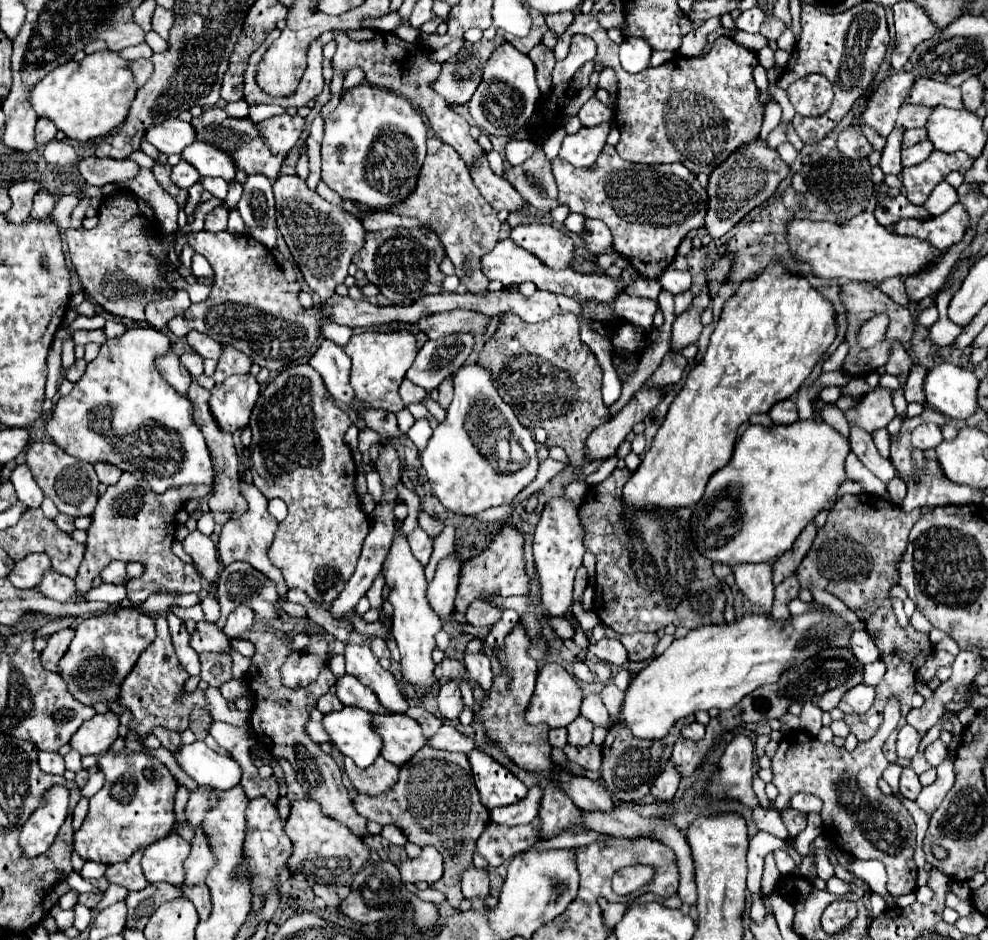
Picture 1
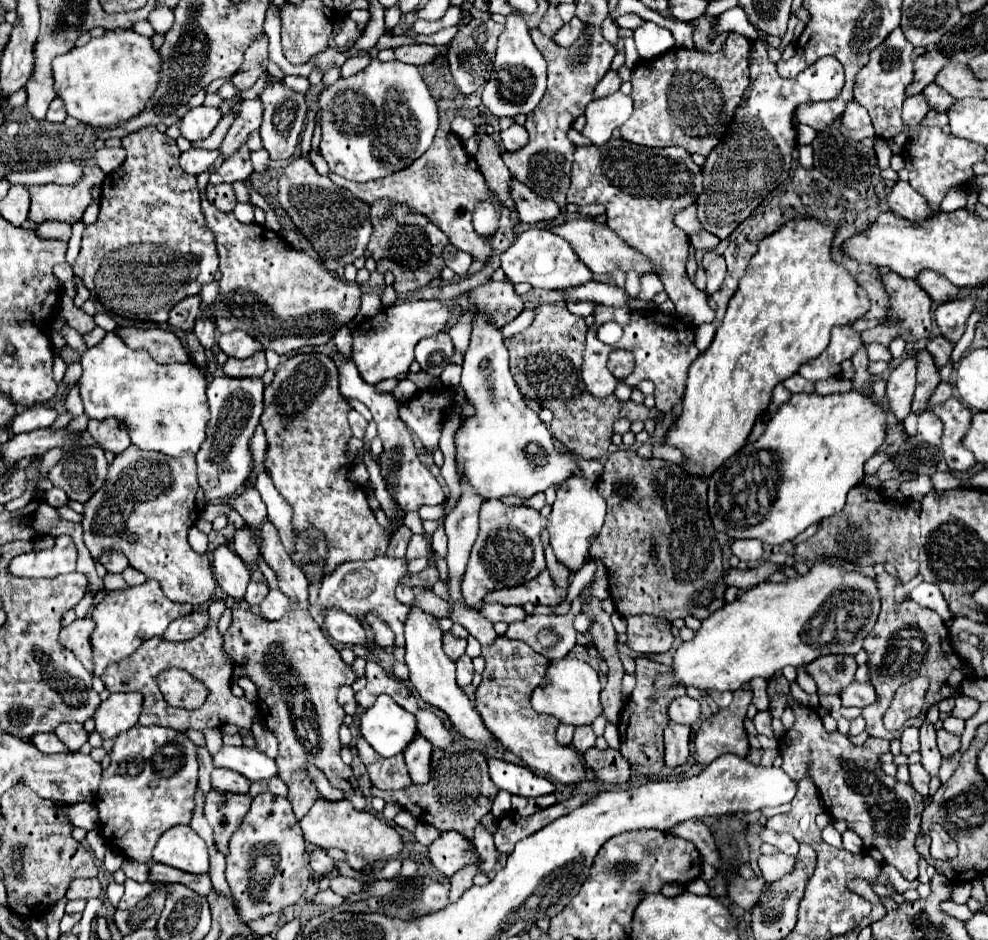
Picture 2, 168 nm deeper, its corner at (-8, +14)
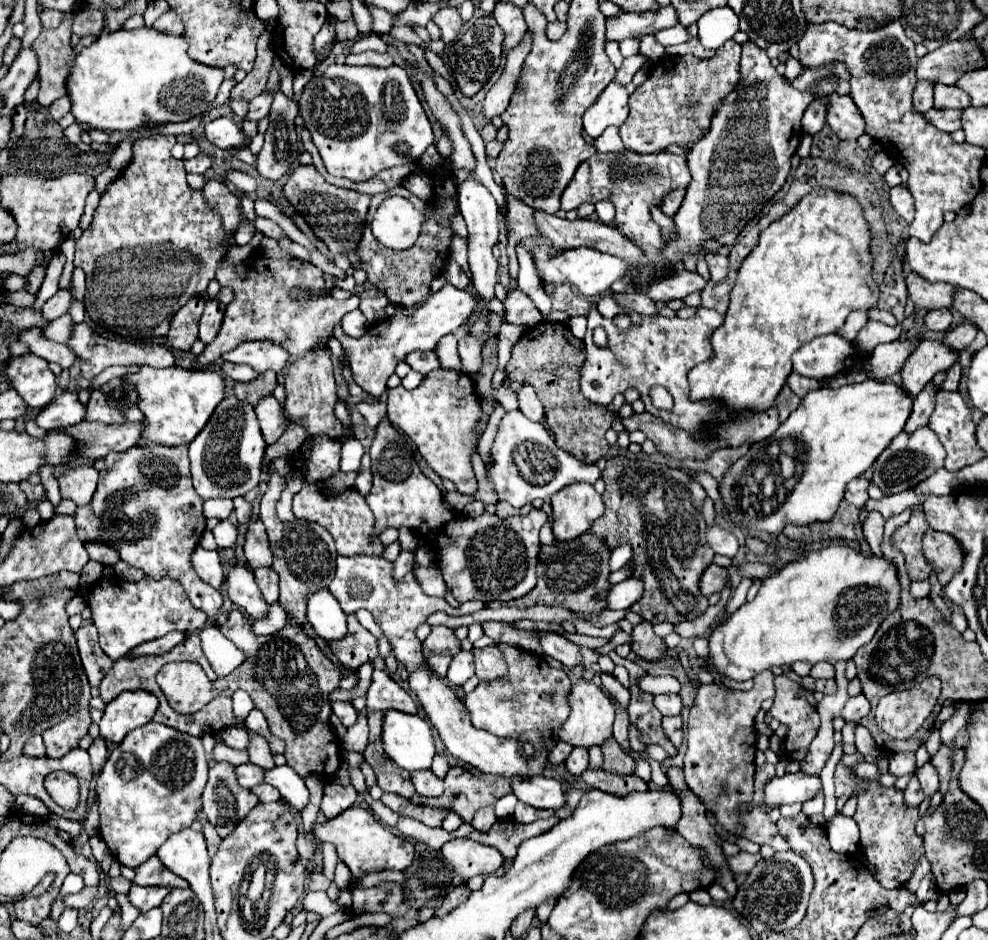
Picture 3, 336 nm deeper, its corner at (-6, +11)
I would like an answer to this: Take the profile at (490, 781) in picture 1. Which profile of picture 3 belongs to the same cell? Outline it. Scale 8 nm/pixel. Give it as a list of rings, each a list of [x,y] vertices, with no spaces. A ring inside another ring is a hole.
[[[536,777],[536,779],[510,779],[512,793],[526,805],[538,807],[538,809],[560,809],[566,799],[560,789],[560,783],[548,777]]]

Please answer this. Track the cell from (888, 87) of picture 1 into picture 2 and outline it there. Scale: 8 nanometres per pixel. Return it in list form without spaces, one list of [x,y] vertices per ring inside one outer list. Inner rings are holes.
[[[932,48],[926,54],[918,56],[914,62],[914,80],[906,90],[906,96],[914,96],[920,94],[928,84],[932,84],[936,80],[936,74],[948,64],[948,58],[942,50]]]

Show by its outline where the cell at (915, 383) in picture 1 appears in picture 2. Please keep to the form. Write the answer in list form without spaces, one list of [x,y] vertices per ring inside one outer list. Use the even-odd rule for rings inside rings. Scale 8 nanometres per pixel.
[[[940,334],[940,336],[932,338],[932,340],[926,344],[926,350],[934,356],[934,360],[936,360],[938,368],[942,368],[942,366],[946,366],[946,364],[948,364],[948,360],[950,360],[950,354],[952,354],[954,346],[956,346],[956,344],[954,344],[952,340],[948,340],[948,338],[944,338],[944,336]]]

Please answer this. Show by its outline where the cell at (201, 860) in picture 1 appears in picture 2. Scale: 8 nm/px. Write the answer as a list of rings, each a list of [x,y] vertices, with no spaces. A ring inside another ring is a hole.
[[[224,790],[208,792],[204,816],[214,830],[218,852],[226,854],[226,844],[230,836],[238,830],[238,824],[242,824],[242,818],[246,816],[250,804],[252,804],[250,794],[234,794],[234,792],[224,792]]]

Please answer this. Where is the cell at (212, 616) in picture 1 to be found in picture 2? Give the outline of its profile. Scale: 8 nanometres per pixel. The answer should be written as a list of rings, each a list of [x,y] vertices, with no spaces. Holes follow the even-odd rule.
[[[214,600],[210,606],[208,606],[208,624],[204,628],[204,632],[188,642],[166,642],[162,640],[160,636],[156,636],[154,640],[146,640],[142,644],[142,648],[138,648],[138,652],[130,654],[128,658],[120,660],[120,662],[114,662],[106,668],[106,672],[102,674],[102,682],[106,686],[108,692],[142,692],[146,696],[144,700],[144,706],[142,706],[142,714],[140,714],[140,724],[146,724],[146,726],[166,726],[166,728],[174,728],[174,730],[206,730],[206,728],[220,728],[222,724],[236,724],[240,728],[240,736],[244,740],[244,746],[246,748],[254,748],[256,742],[254,742],[254,736],[252,736],[252,720],[254,720],[254,706],[248,702],[248,700],[242,700],[242,698],[236,698],[232,692],[230,692],[230,672],[232,672],[232,662],[228,660],[228,654],[224,652],[222,644],[222,634],[218,632],[218,620],[222,616],[226,608],[226,602],[224,600]],[[166,668],[186,668],[190,674],[194,676],[200,676],[200,680],[208,686],[210,690],[210,696],[206,700],[206,704],[198,710],[184,710],[184,708],[172,708],[160,688],[158,688],[158,674]]]

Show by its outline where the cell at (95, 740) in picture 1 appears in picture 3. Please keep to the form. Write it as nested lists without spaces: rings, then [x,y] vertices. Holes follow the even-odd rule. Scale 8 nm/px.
[[[128,691],[112,699],[100,721],[100,735],[110,743],[120,743],[132,729],[146,725],[158,707],[158,699],[148,691]]]

